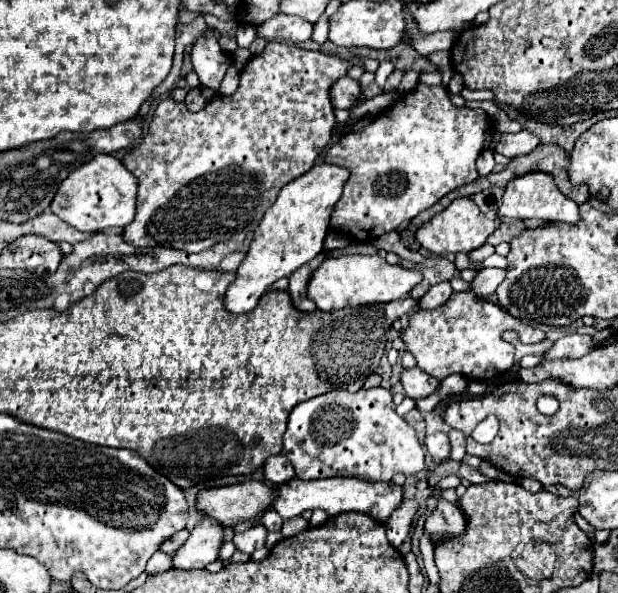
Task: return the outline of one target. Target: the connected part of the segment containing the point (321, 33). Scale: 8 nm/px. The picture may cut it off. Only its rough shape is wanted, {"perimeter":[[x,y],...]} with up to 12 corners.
{"perimeter":[[328,17],[314,25],[312,41],[320,47],[328,41]]}

